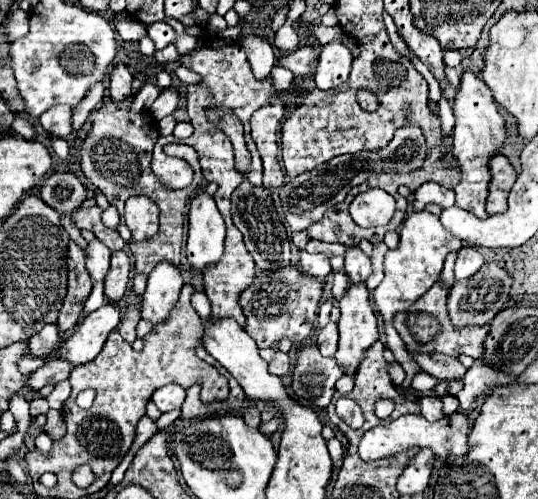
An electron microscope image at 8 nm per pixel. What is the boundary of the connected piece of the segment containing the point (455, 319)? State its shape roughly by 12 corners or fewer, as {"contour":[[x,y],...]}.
{"contour":[[486,263],[454,283],[448,317],[454,327],[486,325],[504,309],[512,279]]}

